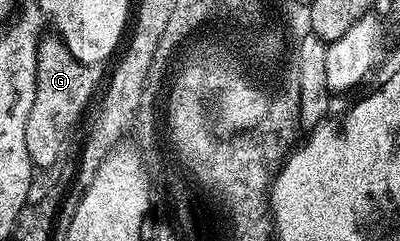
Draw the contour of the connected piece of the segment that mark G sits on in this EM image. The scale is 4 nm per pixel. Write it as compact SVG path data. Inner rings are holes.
M54 34L43 35L38 42L38 57L36 58L36 98L32 98L32 110L28 110L28 122L24 126L24 142L28 142L28 154L35 169L53 169L61 161L63 153L67 151L66 143L82 116L82 111L90 104L94 91L98 88L98 76L93 67L82 64L68 50L62 39Z

